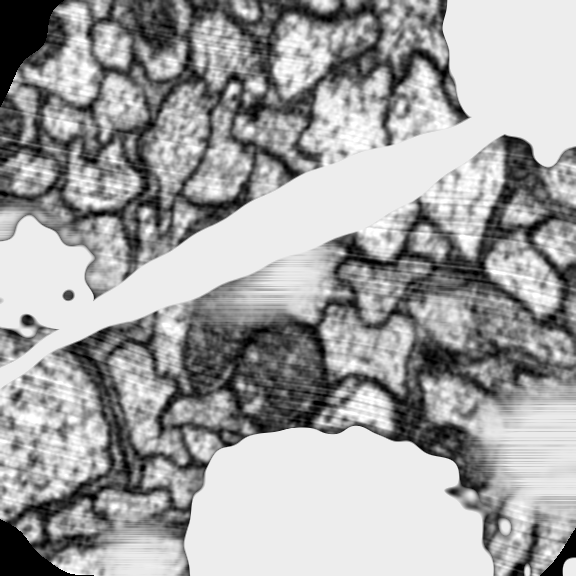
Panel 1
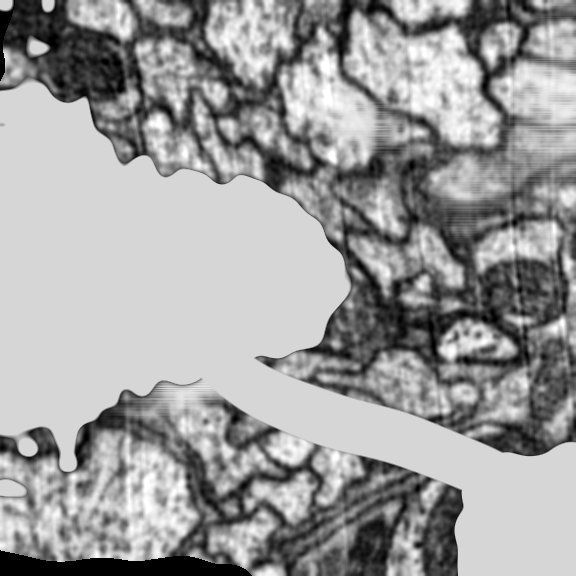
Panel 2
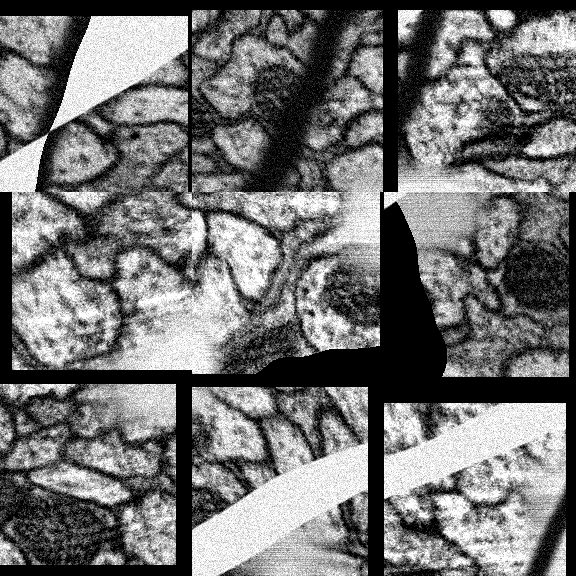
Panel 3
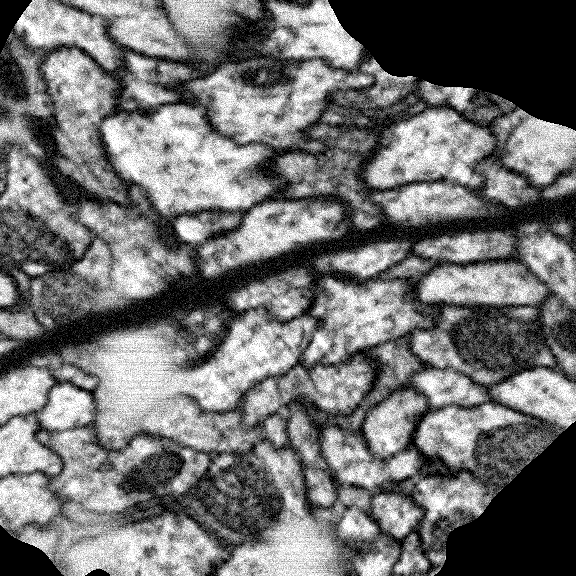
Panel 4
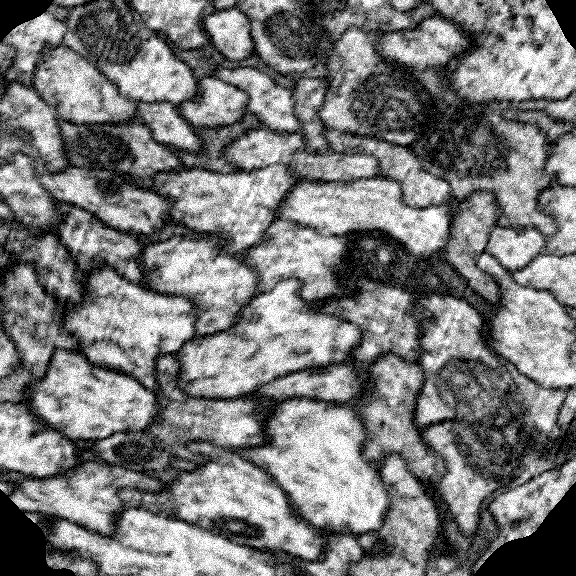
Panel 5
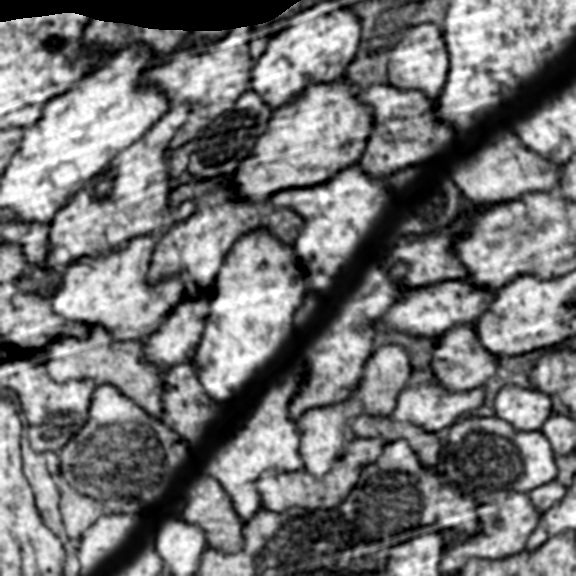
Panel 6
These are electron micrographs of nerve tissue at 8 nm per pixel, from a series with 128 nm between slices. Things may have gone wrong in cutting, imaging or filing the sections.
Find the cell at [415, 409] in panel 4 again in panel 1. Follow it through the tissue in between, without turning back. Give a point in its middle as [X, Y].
[120, 107]

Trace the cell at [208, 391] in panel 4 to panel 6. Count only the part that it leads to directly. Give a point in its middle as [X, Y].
[269, 442]

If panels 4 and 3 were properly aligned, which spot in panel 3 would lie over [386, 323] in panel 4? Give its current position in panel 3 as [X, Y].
[164, 560]

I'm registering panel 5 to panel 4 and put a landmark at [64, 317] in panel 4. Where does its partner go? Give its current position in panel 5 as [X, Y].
[469, 372]

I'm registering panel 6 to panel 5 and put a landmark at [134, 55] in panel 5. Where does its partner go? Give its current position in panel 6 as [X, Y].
[560, 307]

